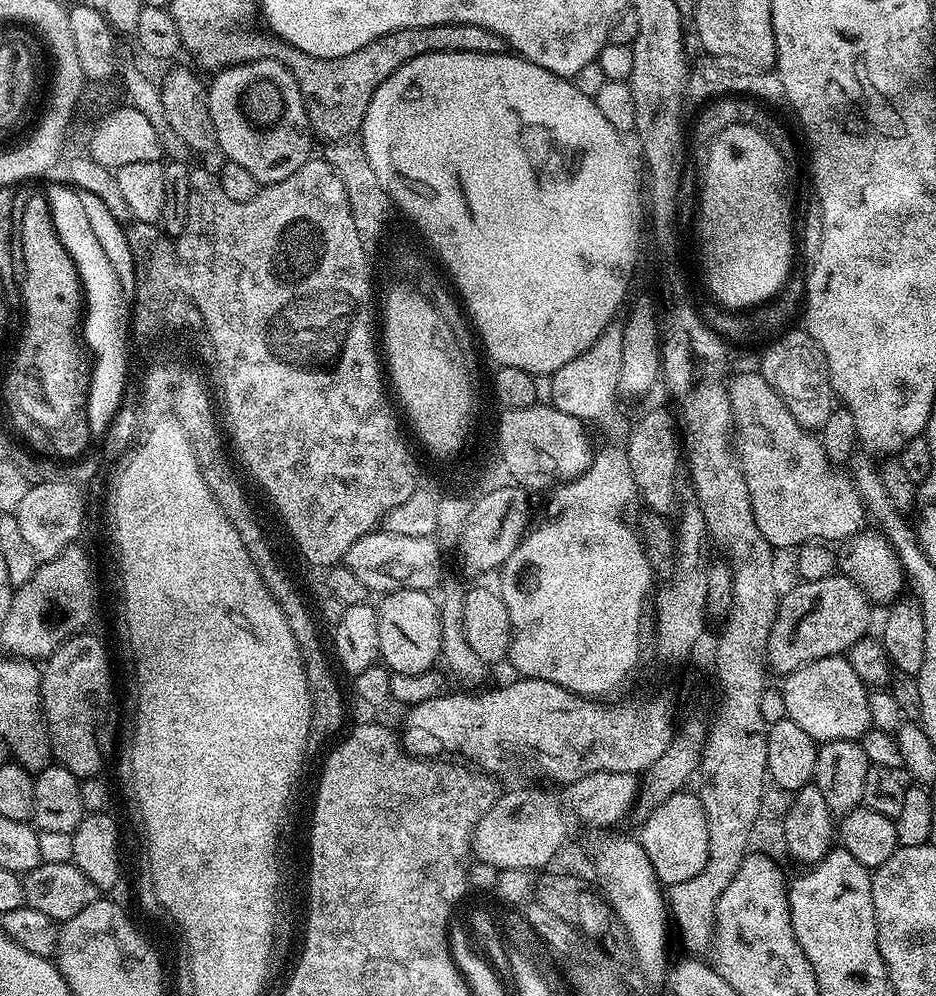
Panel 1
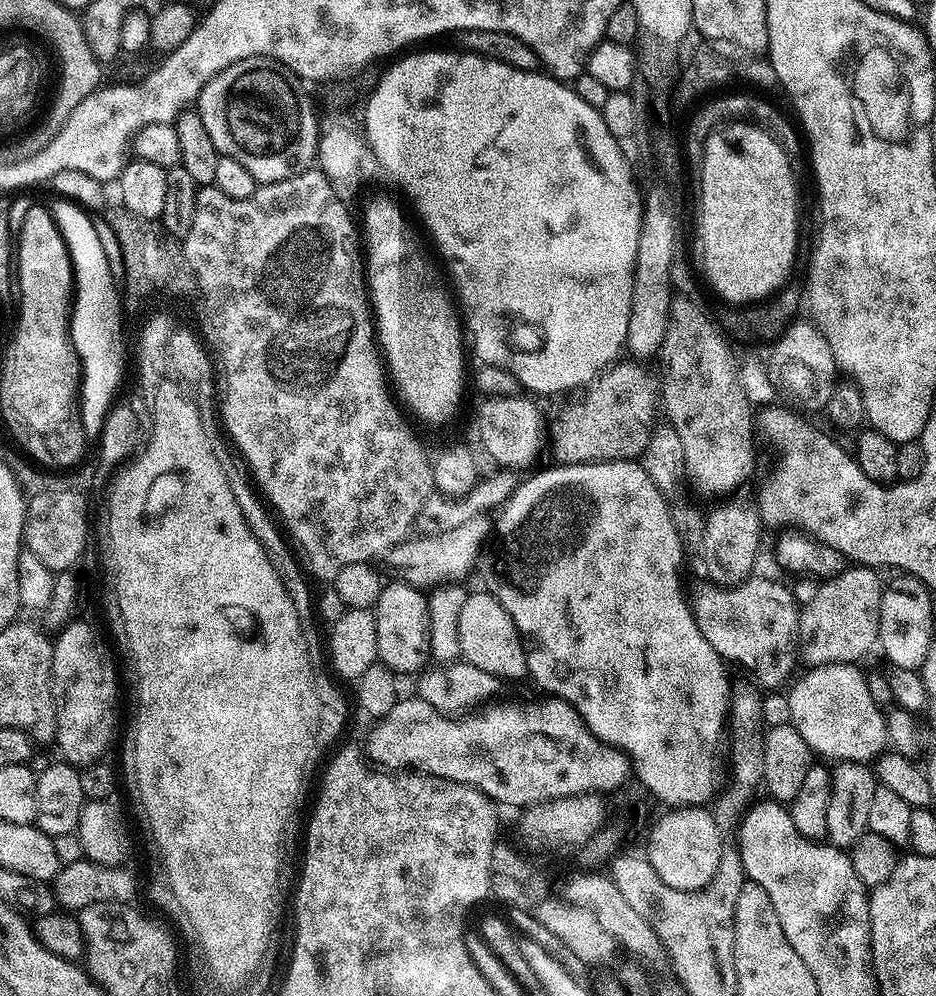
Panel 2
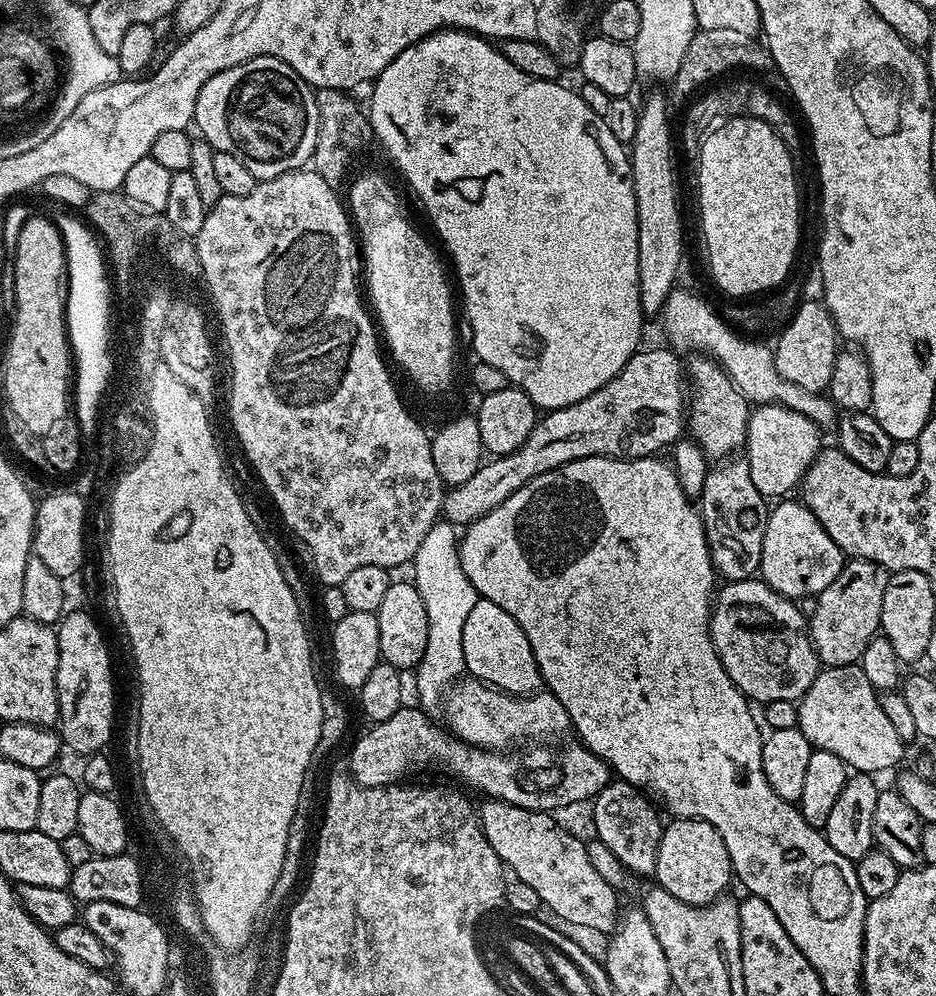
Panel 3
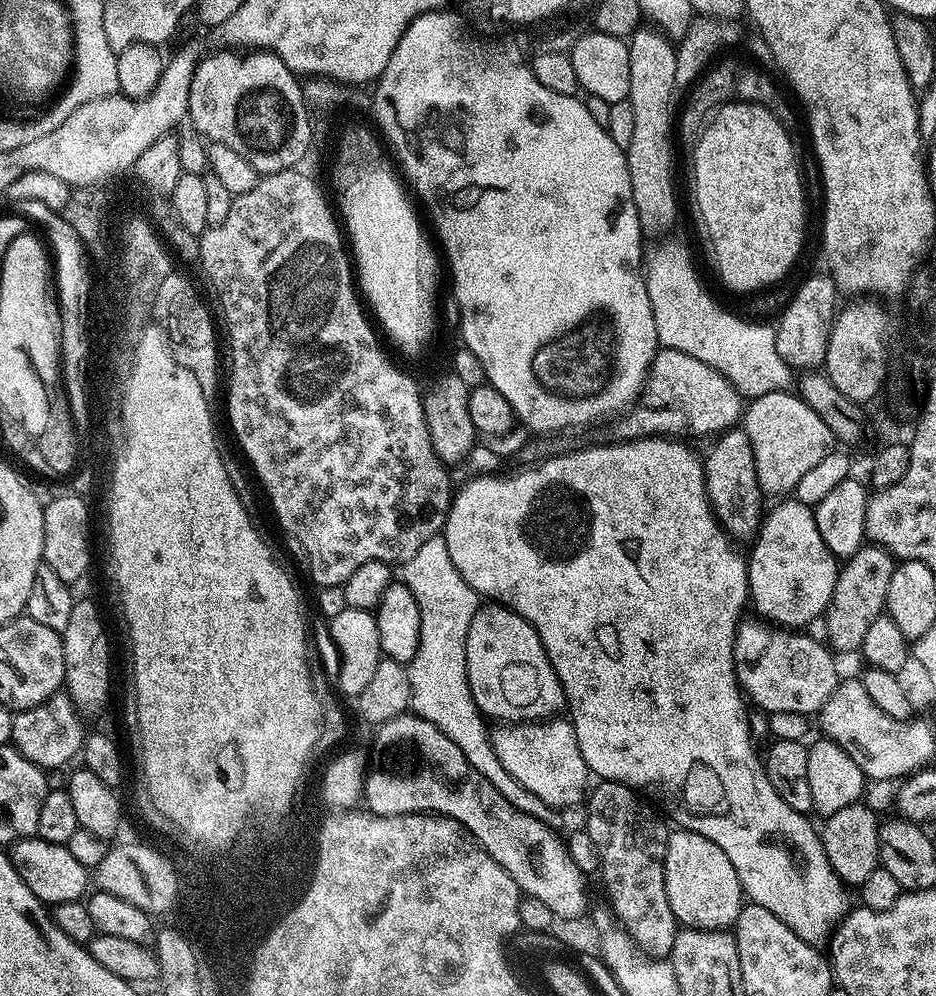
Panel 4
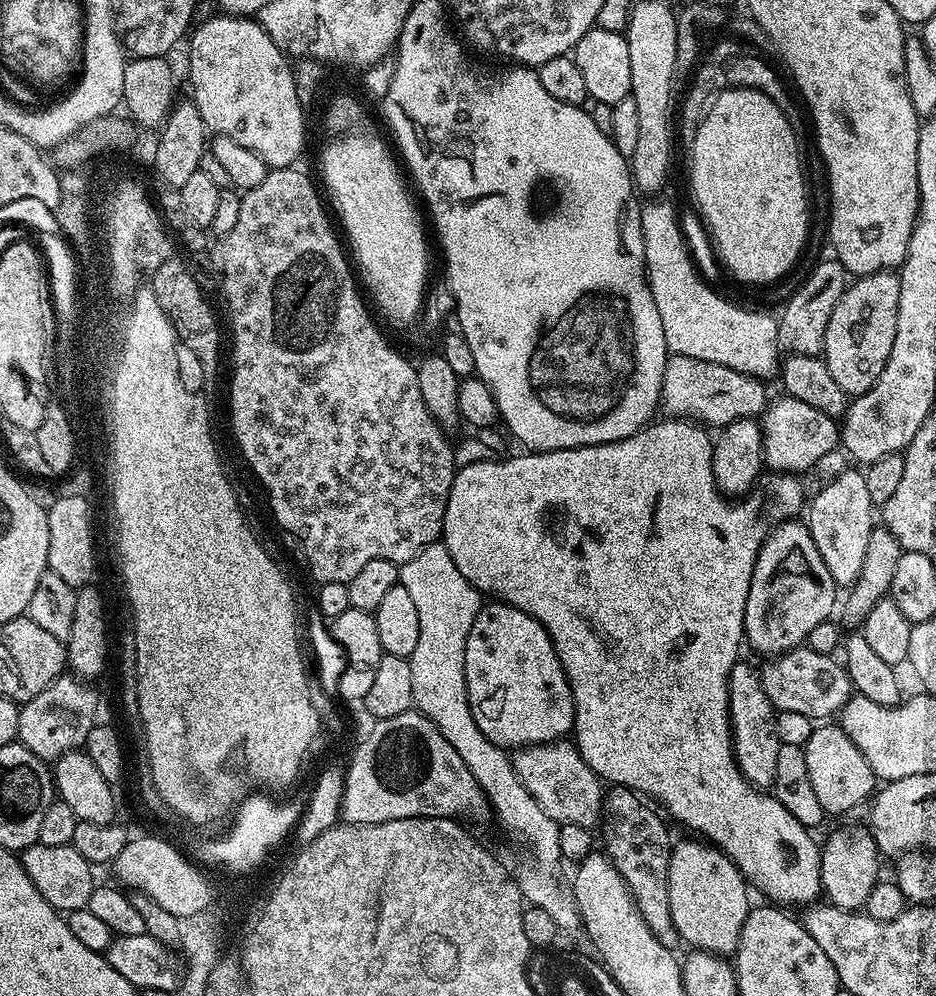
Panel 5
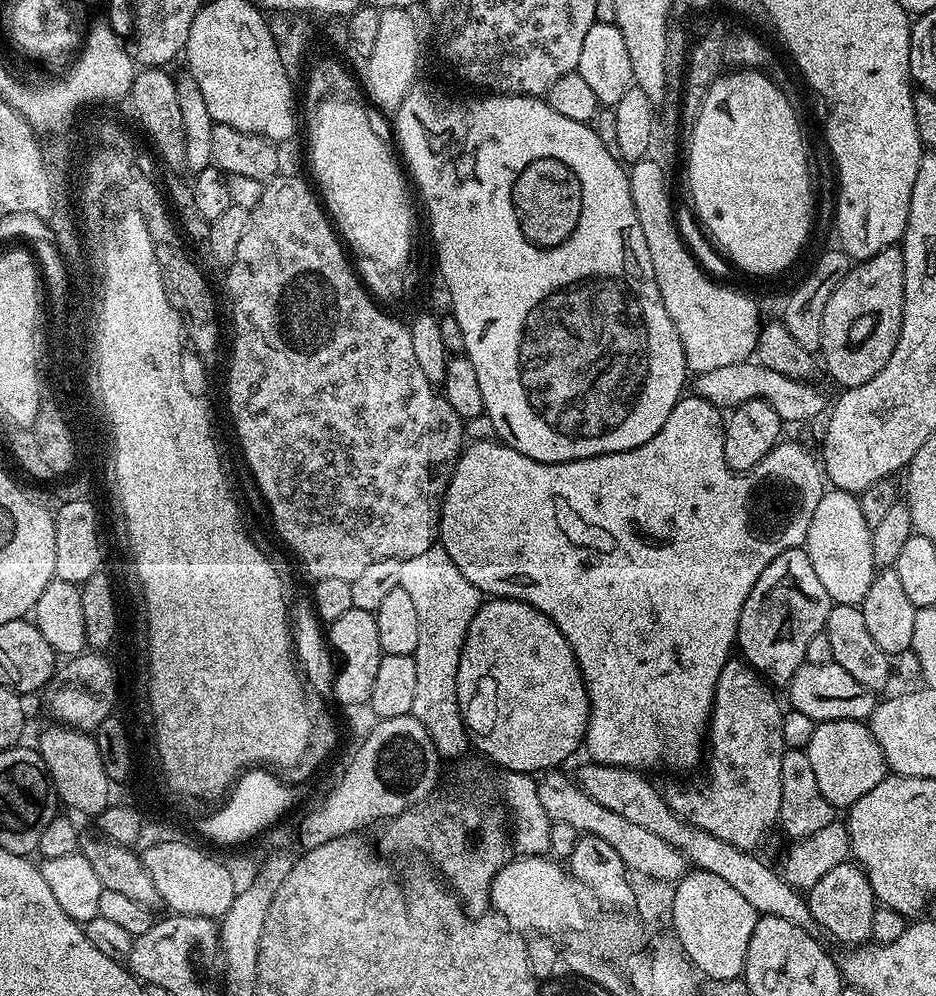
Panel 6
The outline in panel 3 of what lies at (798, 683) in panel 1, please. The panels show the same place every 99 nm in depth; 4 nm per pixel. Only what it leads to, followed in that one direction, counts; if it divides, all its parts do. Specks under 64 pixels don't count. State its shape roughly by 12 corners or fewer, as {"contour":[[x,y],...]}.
{"contour":[[859,663],[824,668],[798,701],[813,749],[895,769],[906,742]]}

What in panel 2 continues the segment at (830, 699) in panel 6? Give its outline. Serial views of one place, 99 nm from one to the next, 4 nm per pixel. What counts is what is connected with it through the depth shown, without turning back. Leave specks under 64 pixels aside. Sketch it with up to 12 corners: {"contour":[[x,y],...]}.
{"contour":[[759,574],[690,592],[721,660],[779,689],[798,664],[791,587]]}

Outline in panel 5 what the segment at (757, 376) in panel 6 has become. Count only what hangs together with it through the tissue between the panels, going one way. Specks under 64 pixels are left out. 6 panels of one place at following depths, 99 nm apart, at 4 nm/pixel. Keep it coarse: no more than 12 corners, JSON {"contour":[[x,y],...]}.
{"contour":[[672,354],[660,408],[719,430],[756,418],[763,379]]}

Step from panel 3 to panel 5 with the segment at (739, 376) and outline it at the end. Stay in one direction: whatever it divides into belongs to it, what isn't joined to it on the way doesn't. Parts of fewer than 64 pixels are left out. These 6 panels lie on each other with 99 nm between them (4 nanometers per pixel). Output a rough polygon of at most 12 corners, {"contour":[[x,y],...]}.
{"contour":[[664,201],[640,209],[669,353],[775,377],[777,317],[719,296]]}

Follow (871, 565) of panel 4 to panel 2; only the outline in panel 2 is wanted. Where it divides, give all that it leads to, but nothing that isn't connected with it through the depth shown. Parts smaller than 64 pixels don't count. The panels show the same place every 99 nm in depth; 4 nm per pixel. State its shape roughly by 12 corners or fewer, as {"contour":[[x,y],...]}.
{"contour":[[848,566],[800,608],[805,665],[856,664],[880,639],[881,573]]}

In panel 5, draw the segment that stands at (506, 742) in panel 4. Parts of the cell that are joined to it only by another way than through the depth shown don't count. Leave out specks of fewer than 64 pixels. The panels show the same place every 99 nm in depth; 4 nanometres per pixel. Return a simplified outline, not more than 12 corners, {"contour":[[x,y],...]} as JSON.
{"contour":[[567,739],[512,756],[518,778],[559,825],[595,829],[600,777]]}

